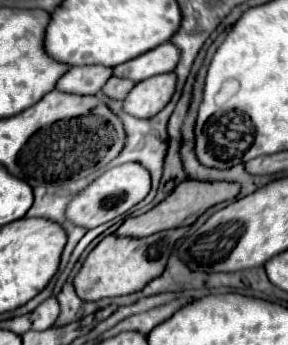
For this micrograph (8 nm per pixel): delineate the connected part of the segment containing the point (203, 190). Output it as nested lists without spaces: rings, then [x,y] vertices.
[[[186,179],[182,181],[162,203],[158,203],[154,209],[150,209],[144,215],[138,217],[128,217],[116,231],[116,235],[122,237],[146,237],[158,231],[166,229],[176,229],[182,225],[192,225],[202,213],[206,213],[210,207],[232,201],[240,193],[240,183],[226,183],[226,181],[196,181],[196,179]]]

